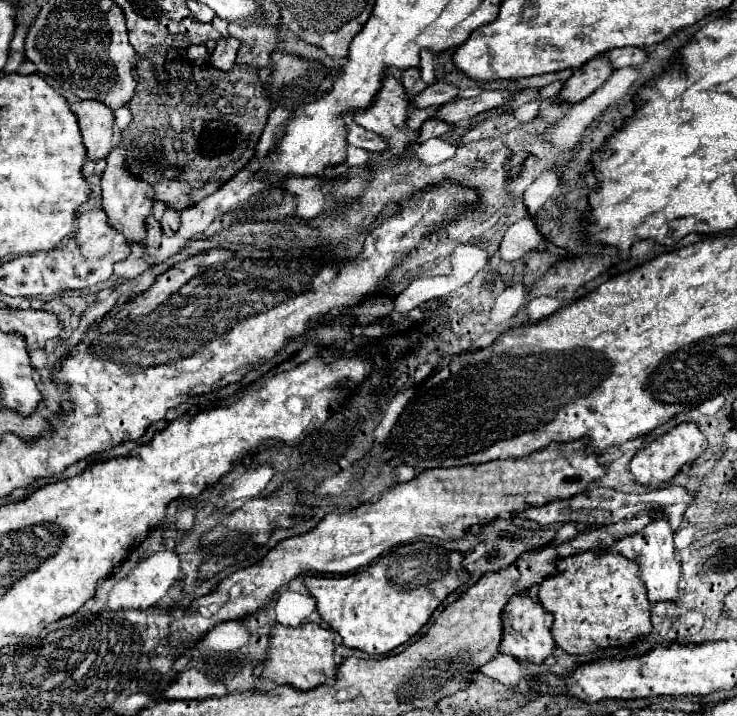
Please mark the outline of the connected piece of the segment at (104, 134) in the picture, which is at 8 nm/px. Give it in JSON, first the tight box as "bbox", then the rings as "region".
{"bbox":[70,100,114,158],"region":[[[78,100],[70,108],[78,118],[88,158],[106,158],[114,146],[114,112],[98,100]]]}

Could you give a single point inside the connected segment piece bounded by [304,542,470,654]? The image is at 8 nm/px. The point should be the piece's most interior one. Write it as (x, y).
(376, 609)

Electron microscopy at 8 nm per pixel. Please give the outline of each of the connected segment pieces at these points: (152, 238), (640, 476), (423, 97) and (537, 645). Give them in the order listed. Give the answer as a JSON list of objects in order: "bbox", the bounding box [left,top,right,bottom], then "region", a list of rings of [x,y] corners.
[{"bbox":[146,216,162,248],"region":[[[150,216],[146,220],[146,244],[152,246],[152,248],[158,248],[160,246],[160,238],[162,238],[160,222],[154,216]]]},{"bbox":[630,422,708,488],"region":[[[680,422],[670,432],[656,438],[652,444],[640,448],[630,462],[630,472],[634,474],[636,482],[640,482],[648,488],[660,488],[660,486],[668,484],[684,464],[694,462],[706,450],[706,446],[708,446],[708,440],[700,432],[696,422]]]},{"bbox":[412,82,458,108],"region":[[[434,82],[420,94],[412,96],[412,108],[430,108],[430,106],[442,106],[444,102],[450,102],[458,96],[458,88],[446,82]]]},{"bbox":[500,590,554,664],"region":[[[528,590],[516,594],[510,598],[506,608],[502,610],[502,642],[500,642],[500,652],[510,654],[520,660],[528,660],[534,664],[540,664],[552,654],[554,640],[550,636],[550,624],[552,624],[552,614],[544,610],[544,606],[538,602],[538,598],[532,598]]]}]

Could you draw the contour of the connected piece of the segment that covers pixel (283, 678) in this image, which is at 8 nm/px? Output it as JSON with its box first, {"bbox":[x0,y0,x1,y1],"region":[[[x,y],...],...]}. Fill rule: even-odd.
{"bbox":[260,624,336,692],"region":[[[276,624],[270,634],[270,646],[264,656],[264,670],[260,672],[260,680],[264,692],[270,692],[274,686],[292,684],[298,690],[310,690],[320,684],[332,684],[336,674],[336,660],[334,660],[334,636],[332,630],[326,630],[318,624],[300,624],[296,628]]]}

